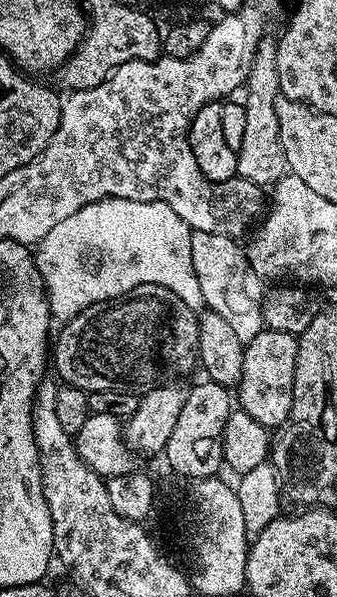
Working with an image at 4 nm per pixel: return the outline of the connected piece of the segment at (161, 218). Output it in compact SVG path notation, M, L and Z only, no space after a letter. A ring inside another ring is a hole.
M104 198L98 202L71 212L67 220L59 220L47 236L35 246L37 271L45 285L49 298L49 313L58 323L70 322L75 315L91 304L129 294L143 284L159 284L187 304L195 312L206 309L203 292L199 288L199 276L195 276L195 264L191 264L191 236L193 231L177 216L166 202L140 202L126 198Z

